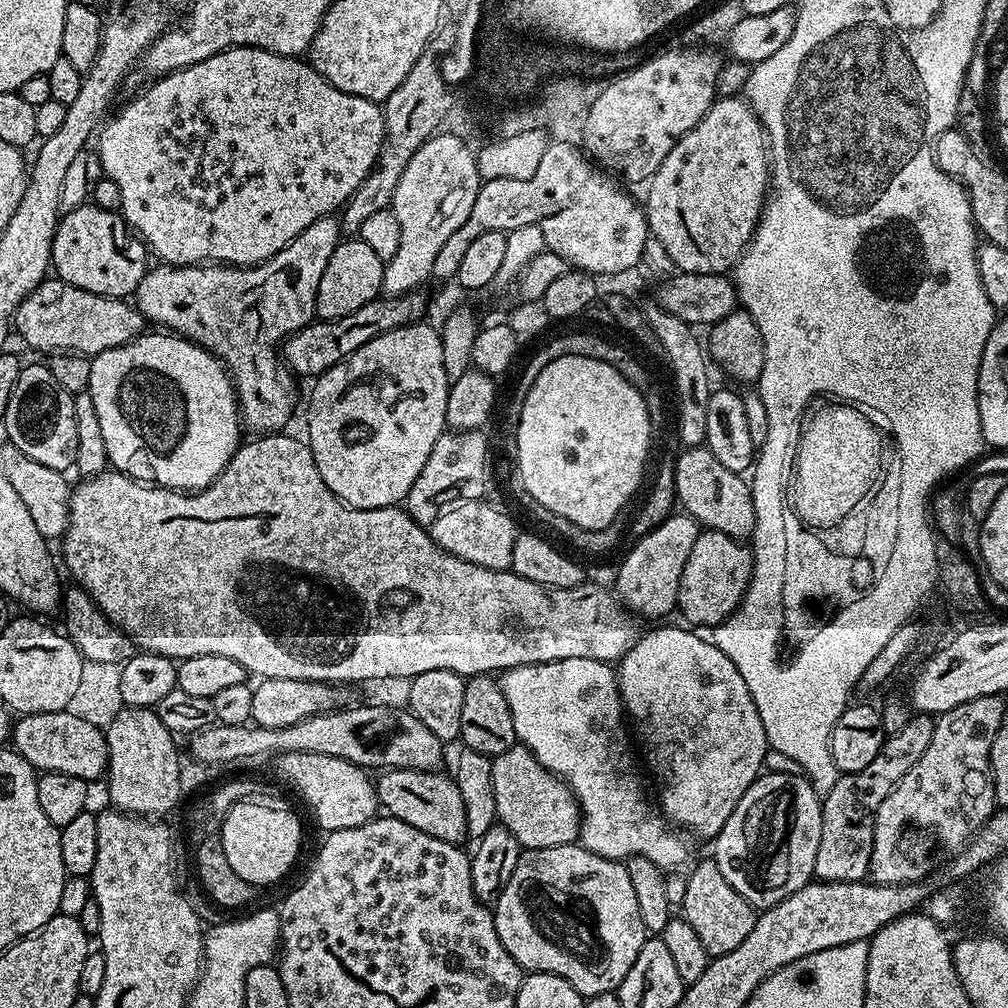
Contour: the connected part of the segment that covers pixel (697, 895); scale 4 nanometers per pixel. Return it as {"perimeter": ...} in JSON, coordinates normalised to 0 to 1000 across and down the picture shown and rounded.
{"perimeter":[[[709,852],[694,853],[690,858],[686,858],[687,866],[683,869],[683,874],[679,877],[679,890],[673,893],[673,901],[677,904],[677,912],[685,915],[688,919],[688,927],[692,927],[692,935],[700,938],[703,949],[719,948],[724,946],[736,935],[740,935],[740,927],[748,923],[750,918],[751,902],[747,901],[724,875],[720,875],[720,870],[716,868],[716,863],[712,863]]]}

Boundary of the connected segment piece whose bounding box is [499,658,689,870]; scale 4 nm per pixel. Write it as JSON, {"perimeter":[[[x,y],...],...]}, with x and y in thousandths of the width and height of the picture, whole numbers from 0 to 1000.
{"perimeter":[[[558,653],[554,657],[503,664],[495,676],[510,712],[513,735],[525,742],[530,752],[542,760],[542,764],[563,778],[575,799],[574,836],[597,851],[616,855],[622,854],[624,849],[636,849],[645,851],[645,855],[660,863],[684,856],[683,837],[678,833],[680,830],[664,816],[648,795],[647,798],[643,795],[639,778],[631,767],[631,750],[627,747],[627,738],[619,723],[621,707],[606,658],[589,653]]]}

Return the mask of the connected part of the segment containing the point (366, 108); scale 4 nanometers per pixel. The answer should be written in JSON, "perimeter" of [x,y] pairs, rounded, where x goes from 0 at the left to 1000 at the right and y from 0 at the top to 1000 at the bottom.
{"perimeter":[[[225,48],[223,52],[204,58],[204,62],[185,65],[167,75],[152,78],[148,83],[151,84],[144,91],[137,92],[111,120],[108,118],[98,128],[98,170],[117,181],[117,189],[121,192],[117,207],[119,213],[132,231],[143,239],[148,251],[164,262],[213,260],[249,264],[266,258],[279,250],[292,236],[296,236],[296,232],[300,232],[304,224],[308,224],[315,216],[330,213],[334,208],[340,207],[351,188],[355,188],[357,182],[373,164],[373,158],[379,149],[381,113],[378,104],[374,100],[335,89],[335,85],[315,73],[315,69],[312,69],[309,63],[292,56],[277,56],[259,48]]]}

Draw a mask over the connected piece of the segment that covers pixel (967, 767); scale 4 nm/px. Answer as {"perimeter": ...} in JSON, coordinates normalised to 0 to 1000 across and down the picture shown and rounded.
{"perimeter":[[[995,689],[966,692],[966,696],[954,696],[946,704],[932,707],[928,711],[927,732],[923,740],[907,756],[895,776],[871,800],[867,819],[865,854],[861,860],[864,872],[871,877],[906,877],[917,873],[930,861],[950,848],[952,842],[968,828],[968,824],[989,805],[988,785],[984,779],[982,744],[992,722],[997,721]]]}

